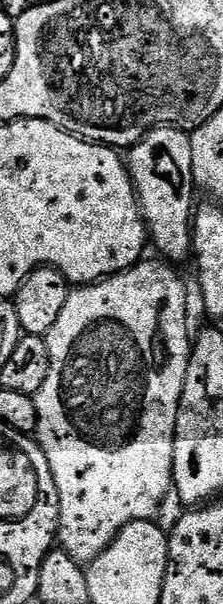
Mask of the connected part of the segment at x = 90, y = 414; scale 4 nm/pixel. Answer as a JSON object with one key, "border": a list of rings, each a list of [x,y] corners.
{"border":[[[147,258],[131,268],[123,268],[115,276],[98,280],[95,284],[72,287],[67,293],[65,307],[57,317],[57,322],[53,322],[53,330],[49,330],[45,337],[49,346],[51,365],[49,366],[49,378],[45,378],[45,386],[41,386],[41,390],[35,395],[37,418],[39,419],[37,437],[39,436],[40,449],[38,448],[38,451],[49,469],[54,495],[55,492],[59,495],[57,497],[59,506],[58,543],[61,545],[62,551],[69,554],[69,558],[73,558],[84,566],[92,564],[115,541],[115,535],[126,524],[132,524],[135,520],[155,520],[158,517],[159,503],[166,498],[167,492],[169,496],[173,488],[171,471],[173,470],[177,410],[185,386],[185,374],[191,357],[193,336],[192,333],[187,333],[187,288],[183,285],[182,278],[171,269],[174,267],[170,263],[162,263],[158,264],[157,261]]]}

